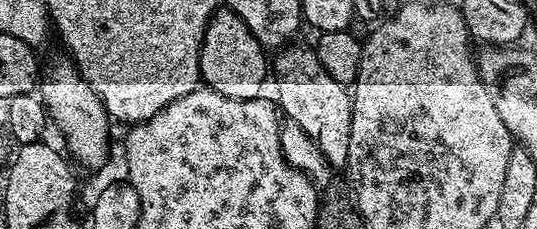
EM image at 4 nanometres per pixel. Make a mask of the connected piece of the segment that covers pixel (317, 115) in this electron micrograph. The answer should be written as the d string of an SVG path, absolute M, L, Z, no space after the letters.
M290 44L285 48L277 51L276 57L272 62L272 78L278 81L278 98L277 105L280 107L281 113L285 115L289 121L300 124L300 128L314 141L316 148L324 156L326 165L331 168L345 167L348 160L348 140L352 132L352 94L347 87L341 86L336 80L332 80L332 76L328 76L328 72L324 72L324 64L320 64L318 59L318 51L313 45L298 46L299 44Z

